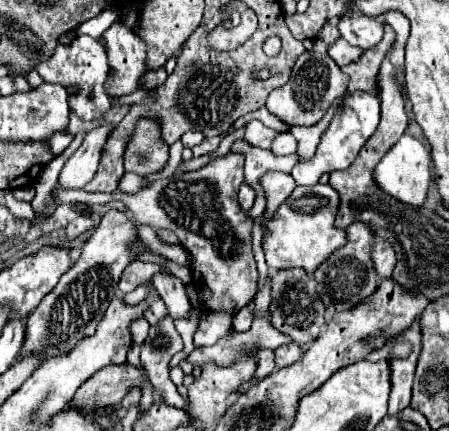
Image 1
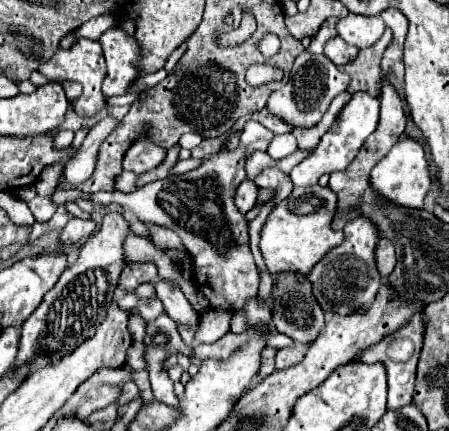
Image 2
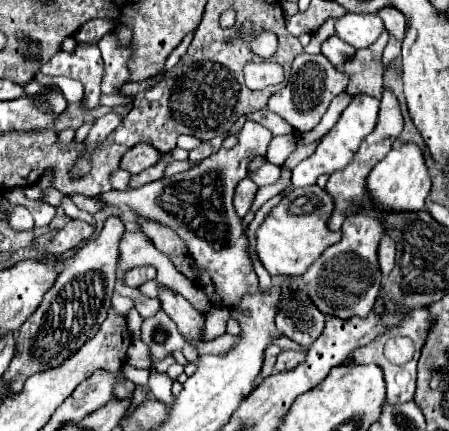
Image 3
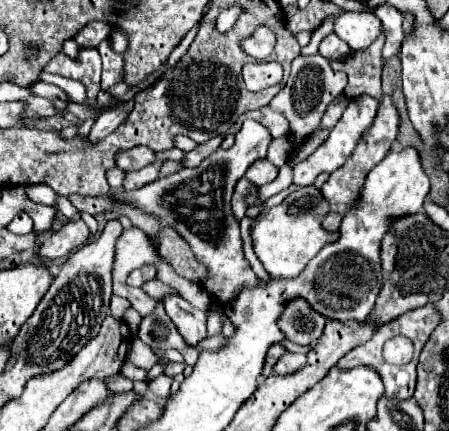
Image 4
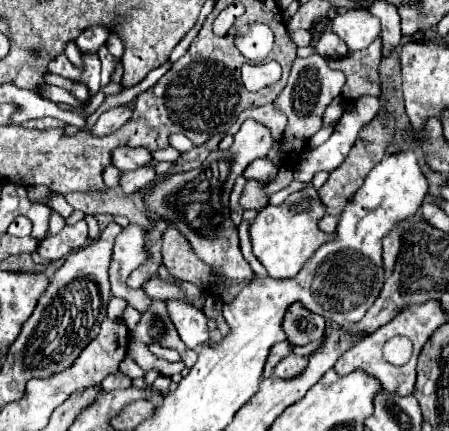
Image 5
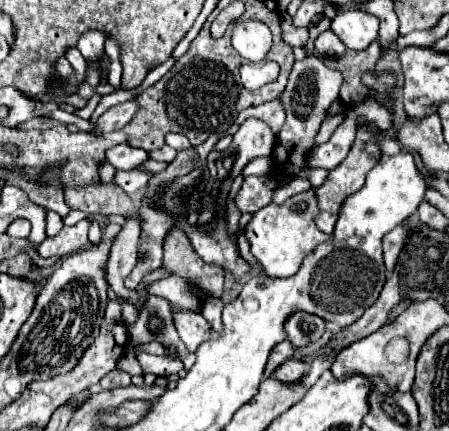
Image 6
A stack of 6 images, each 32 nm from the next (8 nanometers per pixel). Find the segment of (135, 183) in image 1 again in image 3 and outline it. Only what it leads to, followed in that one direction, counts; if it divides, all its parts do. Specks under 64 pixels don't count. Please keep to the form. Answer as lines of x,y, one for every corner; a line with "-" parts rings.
116,170
116,172
110,174
110,184
112,184
114,190
126,190
128,180
130,180
130,174
124,172
124,170

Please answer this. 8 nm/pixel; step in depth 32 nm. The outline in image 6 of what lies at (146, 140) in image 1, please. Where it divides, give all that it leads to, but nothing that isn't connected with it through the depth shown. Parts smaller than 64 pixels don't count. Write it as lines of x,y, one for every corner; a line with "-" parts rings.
114,146
106,150
106,160
116,170
134,170
144,160
148,160
148,152
142,148
132,148
132,146

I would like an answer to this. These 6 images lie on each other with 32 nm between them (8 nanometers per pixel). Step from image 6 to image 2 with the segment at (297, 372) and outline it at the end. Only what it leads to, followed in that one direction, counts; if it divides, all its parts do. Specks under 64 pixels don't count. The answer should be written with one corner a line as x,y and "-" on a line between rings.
296,346
296,348
282,348
276,354
276,370
284,370
290,368
294,364
298,364
306,354
306,346

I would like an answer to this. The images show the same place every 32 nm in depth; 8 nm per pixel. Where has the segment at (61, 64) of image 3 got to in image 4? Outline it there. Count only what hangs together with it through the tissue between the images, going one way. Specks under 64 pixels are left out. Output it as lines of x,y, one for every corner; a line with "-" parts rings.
96,48
80,50
78,60
72,60
64,52
60,52
46,64
44,72
60,74
60,76
82,82
88,92
86,104
94,106
96,94
100,92
100,72
102,72
102,58

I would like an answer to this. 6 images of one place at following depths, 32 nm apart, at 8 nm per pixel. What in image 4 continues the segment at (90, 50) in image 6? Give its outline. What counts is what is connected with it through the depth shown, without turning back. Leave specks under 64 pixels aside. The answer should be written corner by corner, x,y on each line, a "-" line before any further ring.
95,21
86,25
74,38
80,48
94,47
110,36
113,27
106,22

